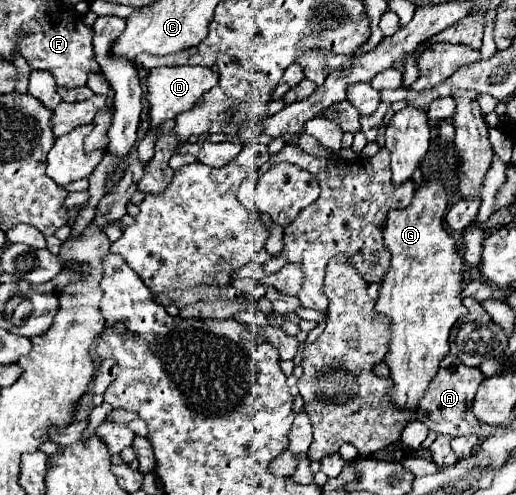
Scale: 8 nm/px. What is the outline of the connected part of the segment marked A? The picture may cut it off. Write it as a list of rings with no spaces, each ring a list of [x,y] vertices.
[[[446,355],[440,363],[440,371],[432,379],[426,395],[418,403],[416,419],[422,421],[434,433],[446,435],[472,435],[480,431],[478,419],[472,415],[472,401],[474,395],[484,381],[484,373],[476,367],[466,367],[454,355]]]

